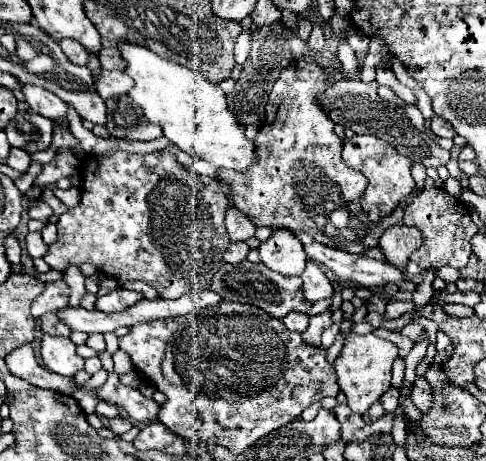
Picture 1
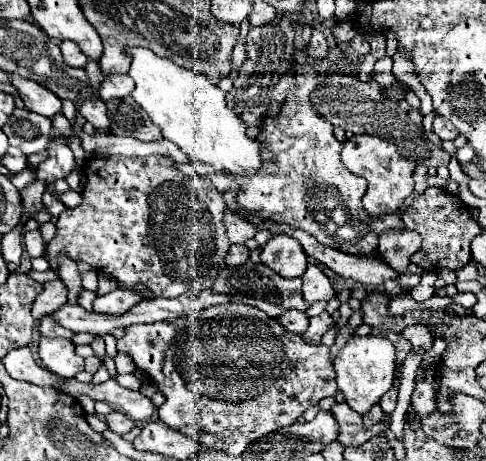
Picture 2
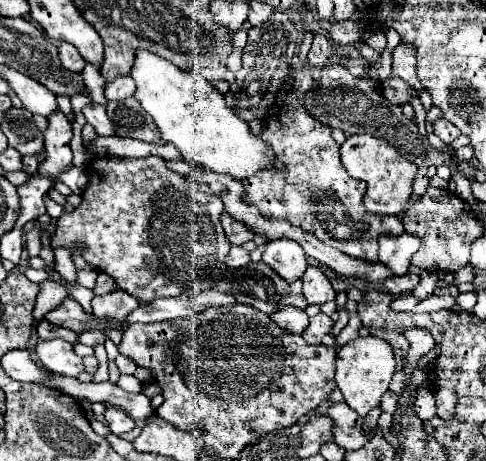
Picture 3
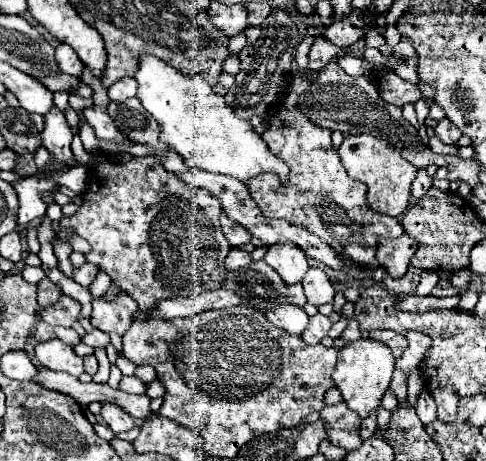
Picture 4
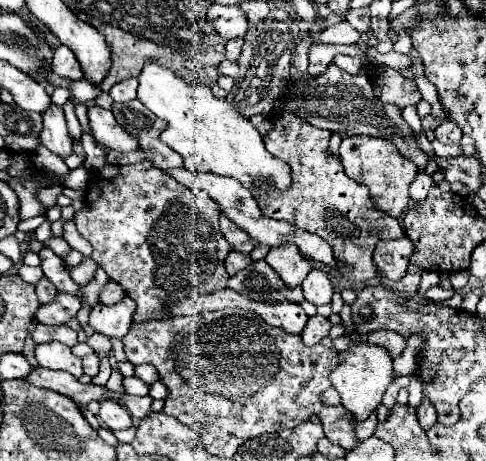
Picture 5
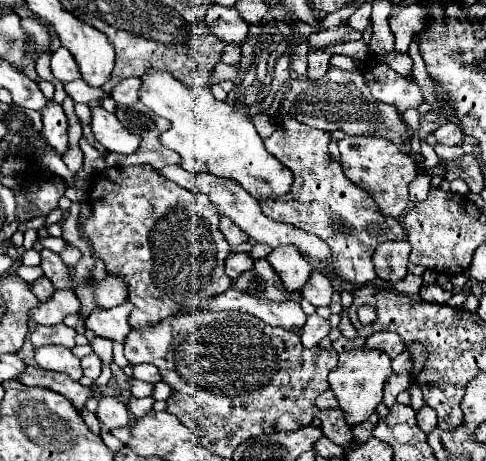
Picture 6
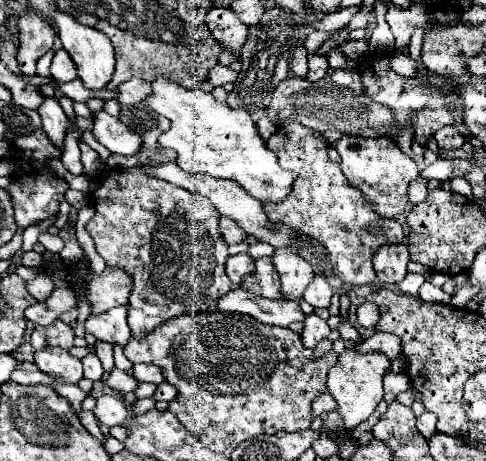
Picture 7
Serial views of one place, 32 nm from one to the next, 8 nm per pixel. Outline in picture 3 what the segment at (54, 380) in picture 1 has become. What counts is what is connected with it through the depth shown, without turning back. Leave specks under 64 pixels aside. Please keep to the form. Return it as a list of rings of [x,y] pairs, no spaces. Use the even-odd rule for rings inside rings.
[[[26,348],[24,350],[12,350],[10,354],[6,354],[2,358],[2,368],[10,378],[16,378],[16,380],[22,380],[22,382],[42,384],[44,380],[48,380],[46,370],[34,364],[30,350],[26,350]]]

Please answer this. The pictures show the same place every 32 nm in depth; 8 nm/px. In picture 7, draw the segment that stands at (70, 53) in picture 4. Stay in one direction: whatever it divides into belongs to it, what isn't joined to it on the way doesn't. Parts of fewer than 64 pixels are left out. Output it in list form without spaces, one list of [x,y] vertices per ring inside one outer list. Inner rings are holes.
[[[62,48],[56,50],[50,72],[58,82],[70,82],[76,78],[76,66],[72,64],[72,58],[68,56],[68,52],[64,52]]]

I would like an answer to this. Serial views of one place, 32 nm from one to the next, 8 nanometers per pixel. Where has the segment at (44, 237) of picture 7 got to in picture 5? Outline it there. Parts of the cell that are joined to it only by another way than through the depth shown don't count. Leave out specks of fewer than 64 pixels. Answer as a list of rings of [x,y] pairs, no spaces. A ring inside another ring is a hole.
[[[50,238],[46,244],[48,244],[48,246],[54,250],[54,254],[58,254],[62,260],[64,260],[66,254],[72,250],[70,244],[68,244],[64,238]]]

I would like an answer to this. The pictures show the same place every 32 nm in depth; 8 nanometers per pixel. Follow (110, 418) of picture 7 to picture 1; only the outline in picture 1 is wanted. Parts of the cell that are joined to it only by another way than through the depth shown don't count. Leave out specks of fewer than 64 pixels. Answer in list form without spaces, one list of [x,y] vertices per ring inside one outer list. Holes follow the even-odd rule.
[[[112,418],[110,420],[110,430],[114,432],[114,434],[118,434],[118,436],[122,436],[124,432],[128,432],[132,428],[132,424],[130,424],[130,420],[126,420],[126,418]]]

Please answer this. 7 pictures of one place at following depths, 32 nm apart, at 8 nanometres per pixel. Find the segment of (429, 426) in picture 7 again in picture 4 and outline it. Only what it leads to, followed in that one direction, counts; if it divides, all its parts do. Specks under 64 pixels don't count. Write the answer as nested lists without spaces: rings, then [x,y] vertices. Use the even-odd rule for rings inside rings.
[[[420,392],[414,408],[416,408],[416,414],[422,420],[422,424],[430,424],[436,418],[436,404],[432,402],[432,396],[428,396],[428,392]]]

